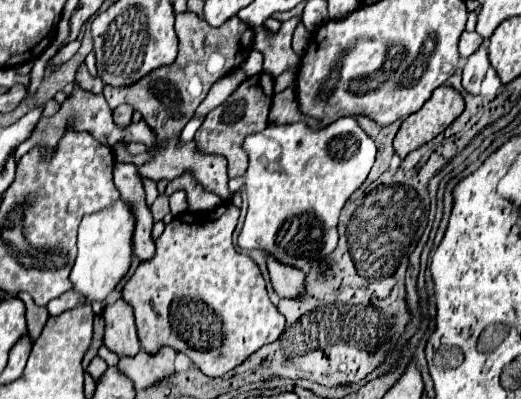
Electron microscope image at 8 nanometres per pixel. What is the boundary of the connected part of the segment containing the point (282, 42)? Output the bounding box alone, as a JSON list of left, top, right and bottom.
[253,18,299,78]

